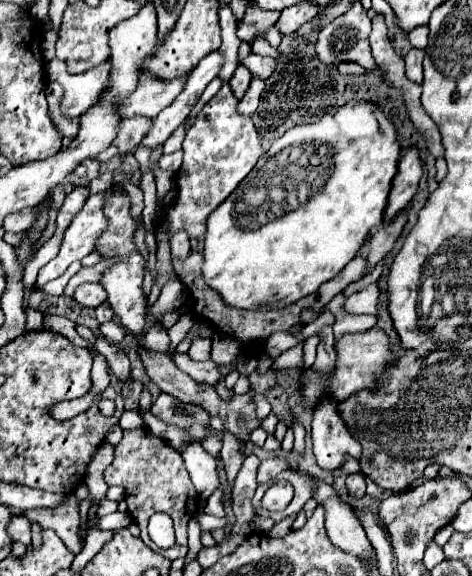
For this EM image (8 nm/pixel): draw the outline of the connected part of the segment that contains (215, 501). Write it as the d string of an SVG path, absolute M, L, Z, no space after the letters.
M216 488L216 490L210 494L210 498L208 498L208 502L206 502L204 512L214 514L214 516L218 516L218 518L224 518L224 516L226 516L226 512L224 512L224 506L222 506L220 498L222 498L222 488Z

